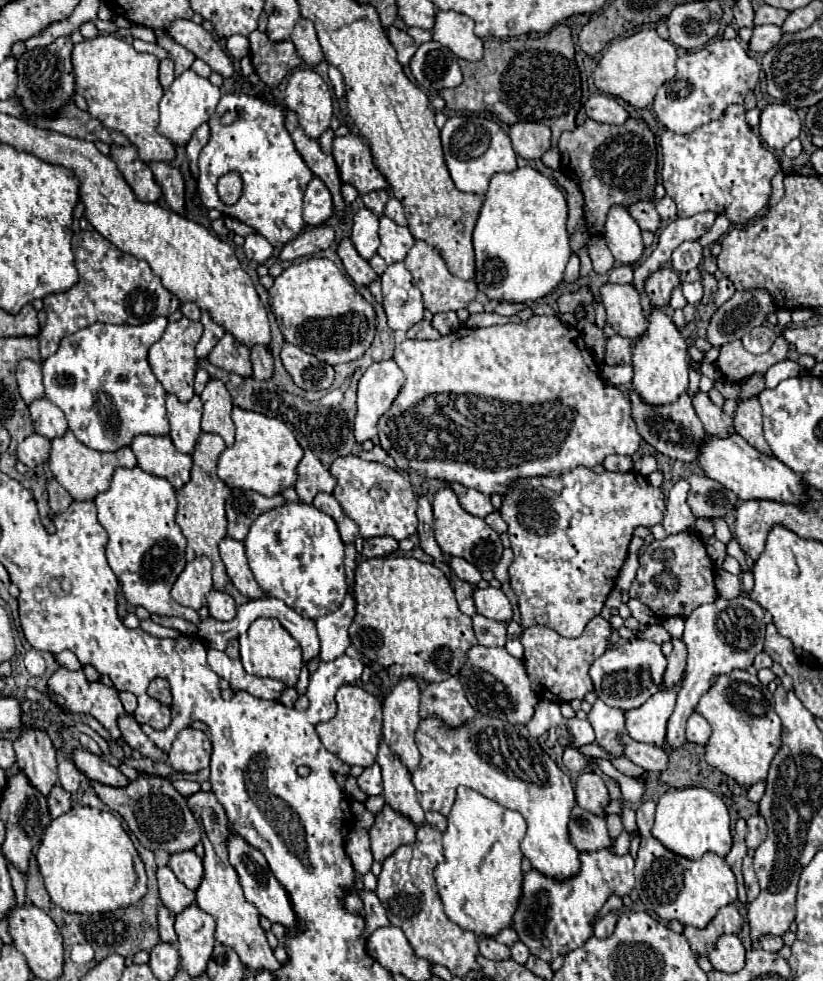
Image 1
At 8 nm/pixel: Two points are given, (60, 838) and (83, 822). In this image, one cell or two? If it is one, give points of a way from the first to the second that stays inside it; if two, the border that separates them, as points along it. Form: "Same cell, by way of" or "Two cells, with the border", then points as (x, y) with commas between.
Same cell, by way of (78, 839)

